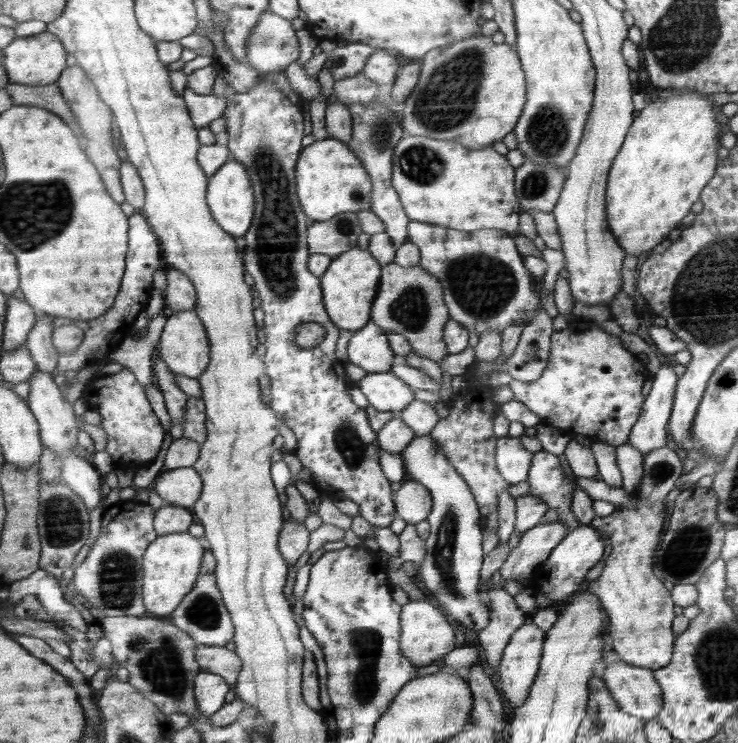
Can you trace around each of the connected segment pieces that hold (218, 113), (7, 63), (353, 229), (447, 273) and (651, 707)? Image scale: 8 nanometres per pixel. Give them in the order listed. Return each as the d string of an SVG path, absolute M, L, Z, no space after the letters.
M190 88L184 90L183 99L197 128L209 127L212 120L223 116L230 93L234 93L232 88L228 88L224 96L217 96L213 93L201 95Z
M52 32L18 38L4 49L4 66L12 83L28 85L50 85L58 83L68 66L68 50L62 40Z
M341 212L330 220L314 221L309 228L309 249L312 254L325 254L332 258L353 250L357 246L358 237L362 229L357 212Z
M410 221L408 236L412 243L421 249L420 265L427 272L433 274L441 282L445 291L445 303L449 307L449 315L470 332L482 334L482 332L502 332L512 326L514 322L522 322L524 327L534 318L540 298L534 294L534 278L524 268L522 256L518 254L514 240L499 228L485 228L477 231L457 231L438 224L430 224L420 221Z
M618 661L608 664L604 679L618 706L630 716L648 721L661 712L664 690L654 670Z

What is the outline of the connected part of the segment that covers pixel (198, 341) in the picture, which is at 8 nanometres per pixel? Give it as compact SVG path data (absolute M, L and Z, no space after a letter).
M194 309L176 311L167 318L159 340L157 354L162 357L162 361L170 367L170 370L178 375L197 379L202 372L205 372L210 362L210 343L201 317L194 312Z

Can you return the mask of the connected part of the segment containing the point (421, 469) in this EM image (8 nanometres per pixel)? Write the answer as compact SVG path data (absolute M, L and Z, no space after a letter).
M430 434L416 435L400 456L413 480L421 482L432 494L433 509L427 520L430 532L425 541L424 561L422 561L417 578L424 581L426 588L434 594L438 604L442 604L441 608L447 616L450 616L450 619L453 619L458 625L474 630L474 632L480 632L488 626L488 622L491 622L491 613L488 606L480 600L480 566L484 566L482 564L484 552L482 552L483 528L480 526L481 512L478 512L476 498L470 493L469 486L466 485L463 478L450 466L442 448L434 442Z

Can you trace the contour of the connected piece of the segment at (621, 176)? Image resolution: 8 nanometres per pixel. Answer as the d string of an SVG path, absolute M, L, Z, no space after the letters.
M679 90L678 95L659 98L646 104L629 129L629 135L622 145L622 156L610 172L610 224L618 232L618 243L626 252L641 259L650 254L657 244L668 238L678 222L690 212L692 204L701 198L702 188L709 184L717 172L718 148L720 148L720 122L716 120L716 110L708 93Z

